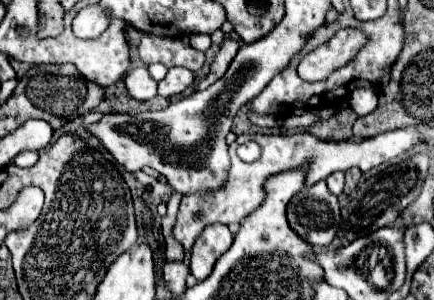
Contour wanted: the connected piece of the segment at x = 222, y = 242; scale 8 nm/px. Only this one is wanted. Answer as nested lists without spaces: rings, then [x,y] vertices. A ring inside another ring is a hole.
[[[212,224],[202,230],[190,252],[190,272],[196,280],[204,280],[212,274],[216,260],[232,246],[232,232],[224,224]]]

